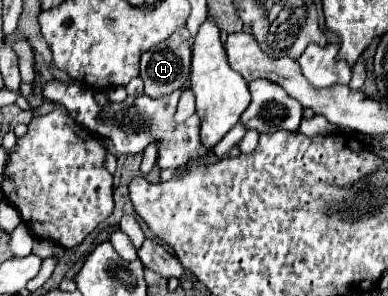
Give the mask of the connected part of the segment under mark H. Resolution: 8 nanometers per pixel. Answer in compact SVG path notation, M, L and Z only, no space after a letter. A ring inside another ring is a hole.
M181 26L181 30L173 32L165 42L159 42L157 46L149 48L143 56L141 56L141 78L145 82L145 94L151 98L161 98L165 94L171 94L175 90L179 90L189 72L191 72L191 34L187 30L187 26Z

